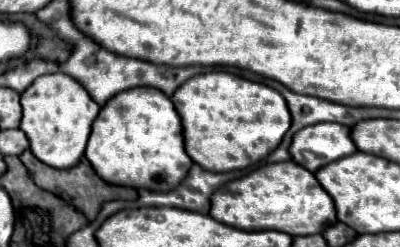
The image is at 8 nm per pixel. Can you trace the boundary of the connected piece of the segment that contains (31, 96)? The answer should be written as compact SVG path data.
M62 72L44 74L22 92L20 102L22 102L20 130L24 130L24 134L28 136L30 150L52 168L76 166L84 156L90 126L100 110L100 106L94 100L90 100L88 92L76 80L72 80L72 76L66 76Z

